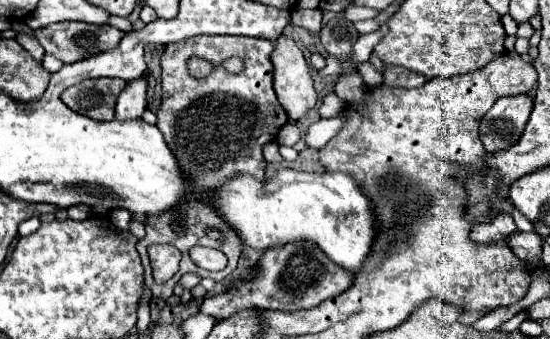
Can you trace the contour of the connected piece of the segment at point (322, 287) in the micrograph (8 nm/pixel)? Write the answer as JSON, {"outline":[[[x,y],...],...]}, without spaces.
{"outline":[[[292,242],[290,246],[278,246],[278,250],[266,250],[258,260],[258,274],[250,282],[240,282],[236,290],[226,290],[218,296],[208,296],[200,304],[200,312],[216,320],[230,318],[238,310],[284,310],[294,312],[302,308],[314,308],[326,298],[342,294],[352,284],[350,270],[342,270],[336,262],[330,262],[314,242]]]}

